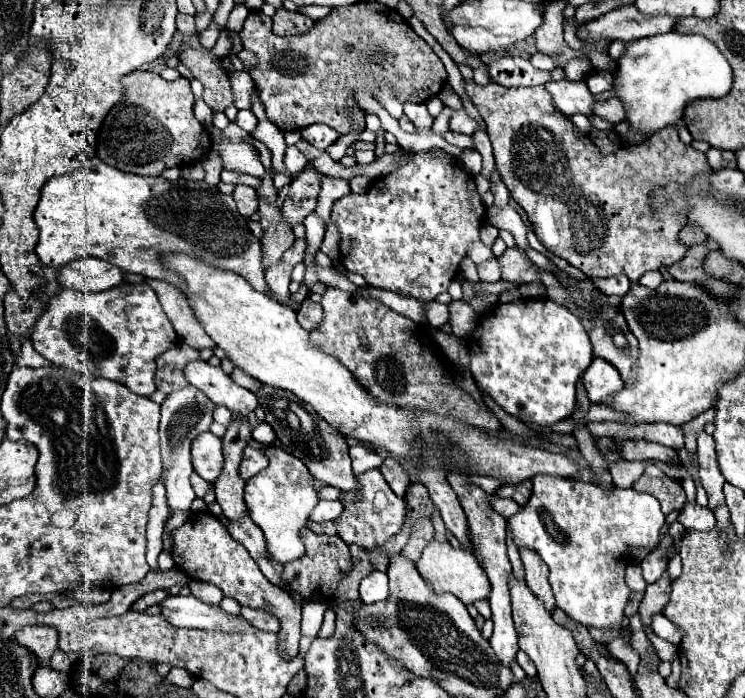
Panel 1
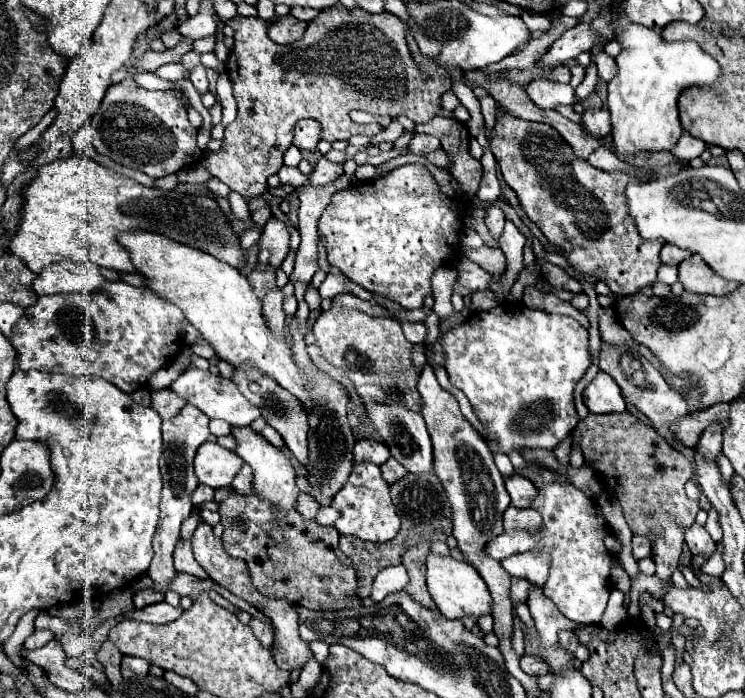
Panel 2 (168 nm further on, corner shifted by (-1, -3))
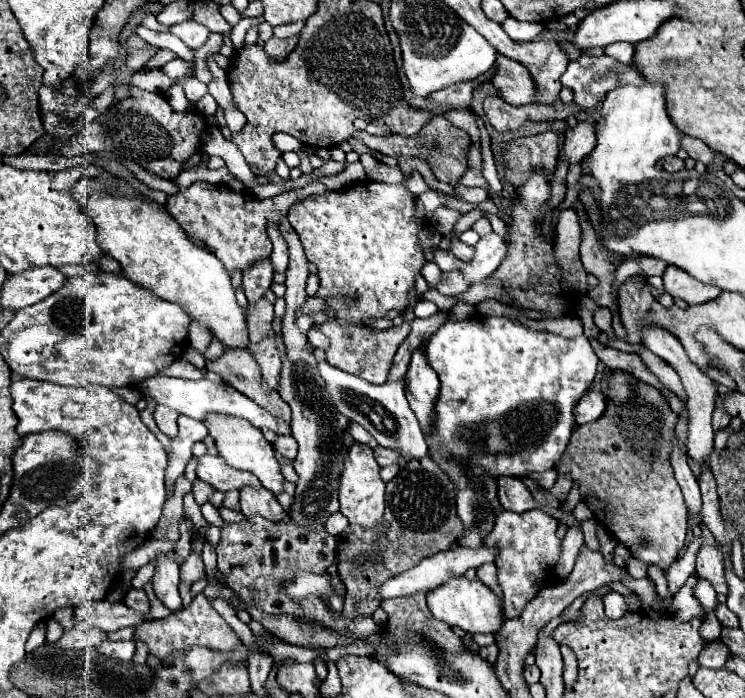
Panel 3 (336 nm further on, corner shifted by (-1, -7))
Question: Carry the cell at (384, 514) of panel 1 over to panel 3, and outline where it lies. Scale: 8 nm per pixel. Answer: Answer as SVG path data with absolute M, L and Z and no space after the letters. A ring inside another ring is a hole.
M354 444L348 450L348 458L344 460L344 472L340 476L340 512L350 520L350 524L358 524L374 532L386 530L388 522L384 520L384 488L386 484L380 478L380 466L374 460L372 448L366 444Z

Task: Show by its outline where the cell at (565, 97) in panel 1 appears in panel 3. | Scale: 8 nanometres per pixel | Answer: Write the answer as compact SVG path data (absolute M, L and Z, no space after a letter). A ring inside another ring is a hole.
M500 54L496 60L496 74L492 76L492 82L498 88L500 96L512 106L526 106L538 102L538 88L532 74L516 60Z

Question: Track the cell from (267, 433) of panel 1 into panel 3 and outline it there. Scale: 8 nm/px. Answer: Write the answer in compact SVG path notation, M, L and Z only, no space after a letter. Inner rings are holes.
M276 436L276 442L274 442L274 450L288 458L288 460L294 460L296 458L296 440L292 440L292 436Z

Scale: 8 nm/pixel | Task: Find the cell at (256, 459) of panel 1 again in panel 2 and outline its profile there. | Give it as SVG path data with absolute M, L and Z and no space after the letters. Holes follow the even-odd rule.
M246 464L242 466L242 470L236 474L234 482L232 482L232 488L242 494L242 496L248 496L248 494L254 494L254 486L252 486L252 468L248 468Z

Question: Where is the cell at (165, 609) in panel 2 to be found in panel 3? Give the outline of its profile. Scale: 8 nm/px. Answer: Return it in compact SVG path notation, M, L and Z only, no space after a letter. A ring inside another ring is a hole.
M98 600L98 602L88 602L80 604L74 614L76 620L84 620L104 632L114 632L126 626L138 626L146 620L144 614L128 608L122 602L108 602L108 600Z

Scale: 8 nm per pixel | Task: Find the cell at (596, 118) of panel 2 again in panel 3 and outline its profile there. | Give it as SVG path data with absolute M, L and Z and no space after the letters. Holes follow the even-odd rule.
M578 122L576 128L566 130L564 156L570 164L582 162L582 158L588 156L594 146L596 146L596 126L594 124Z

